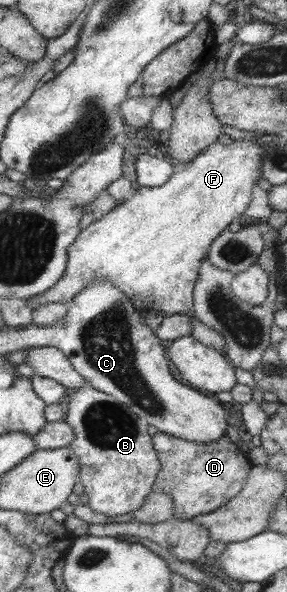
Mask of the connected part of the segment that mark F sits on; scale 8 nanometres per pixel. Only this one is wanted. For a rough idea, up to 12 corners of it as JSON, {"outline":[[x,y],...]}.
{"outline":[[214,143],[68,249],[32,309],[106,278],[142,311],[192,313],[199,270],[262,177]]}

